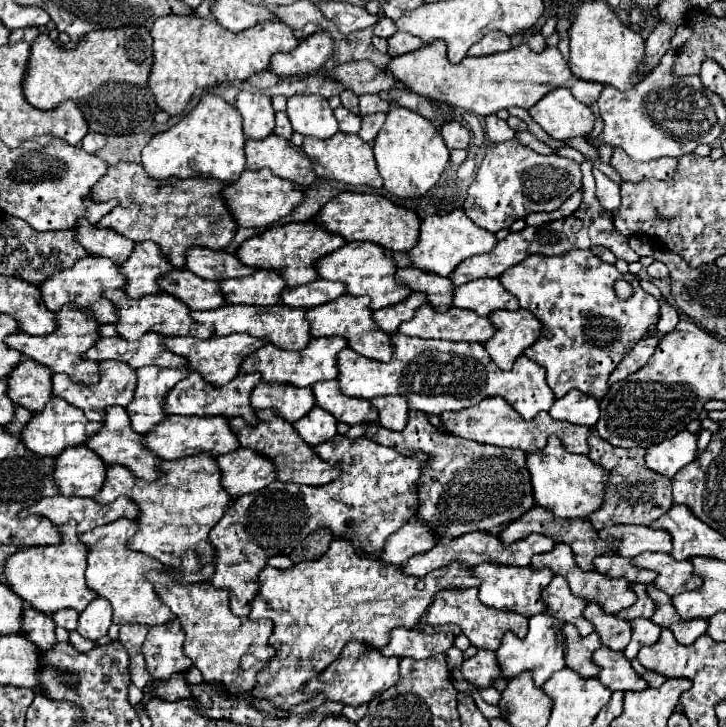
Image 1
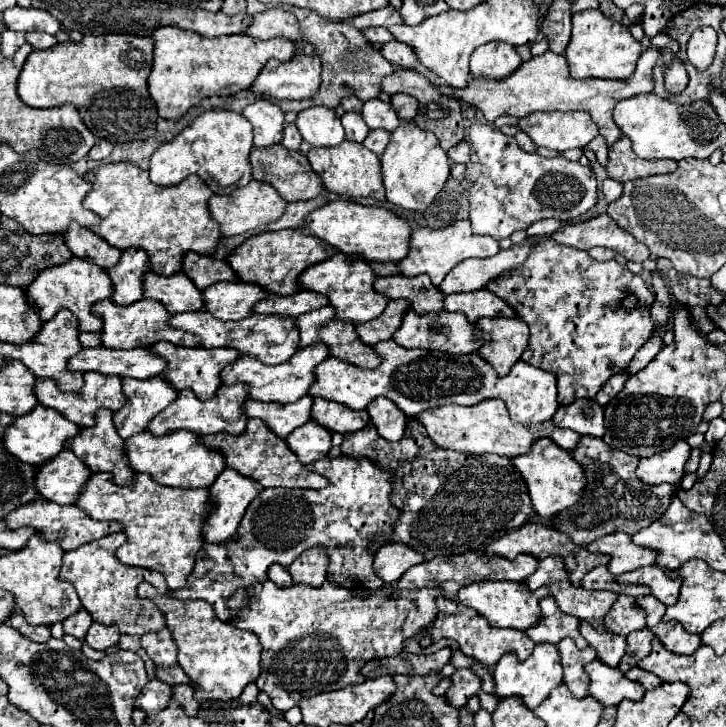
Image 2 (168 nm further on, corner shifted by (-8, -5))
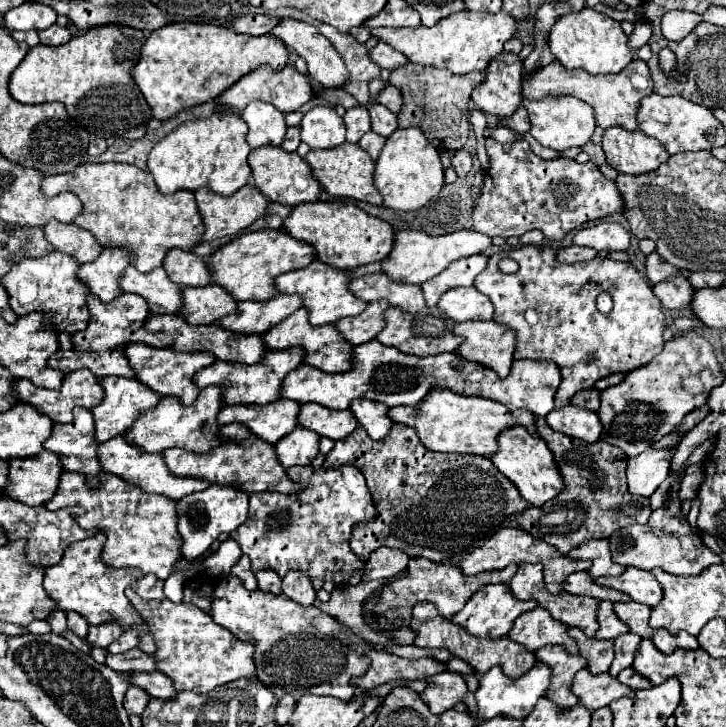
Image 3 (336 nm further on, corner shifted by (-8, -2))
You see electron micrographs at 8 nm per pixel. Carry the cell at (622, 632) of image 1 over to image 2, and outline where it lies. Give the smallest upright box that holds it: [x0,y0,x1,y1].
[579,622,627,666]

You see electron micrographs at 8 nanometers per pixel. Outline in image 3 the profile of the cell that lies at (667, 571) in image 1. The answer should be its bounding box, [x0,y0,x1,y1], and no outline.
[595,567,661,607]

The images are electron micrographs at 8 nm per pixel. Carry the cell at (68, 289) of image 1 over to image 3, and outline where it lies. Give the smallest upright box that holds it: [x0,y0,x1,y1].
[1,251,89,333]

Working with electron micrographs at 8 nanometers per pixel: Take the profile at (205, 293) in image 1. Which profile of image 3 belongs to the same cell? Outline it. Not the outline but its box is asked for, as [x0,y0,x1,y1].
[119,265,181,313]

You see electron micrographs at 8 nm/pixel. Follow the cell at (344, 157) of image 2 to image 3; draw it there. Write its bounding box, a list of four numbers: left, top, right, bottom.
[305,143,381,205]

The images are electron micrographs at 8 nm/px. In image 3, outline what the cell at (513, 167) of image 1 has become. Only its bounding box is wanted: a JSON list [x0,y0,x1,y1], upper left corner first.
[473,139,625,243]

